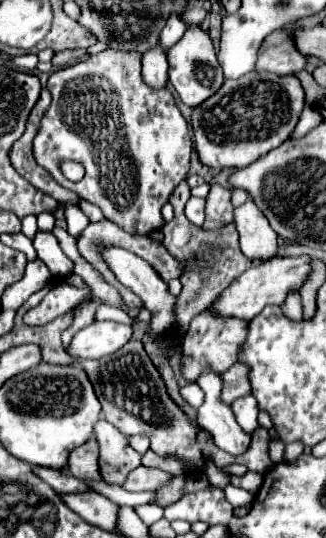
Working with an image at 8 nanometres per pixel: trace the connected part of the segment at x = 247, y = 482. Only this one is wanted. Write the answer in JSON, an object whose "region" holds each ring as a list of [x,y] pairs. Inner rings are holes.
{"region":[[[247,472],[245,476],[233,476],[233,474],[231,474],[229,480],[231,480],[231,484],[241,486],[241,488],[245,488],[245,490],[249,490],[249,492],[255,494],[255,492],[261,488],[263,476],[257,474],[257,472]]]}

